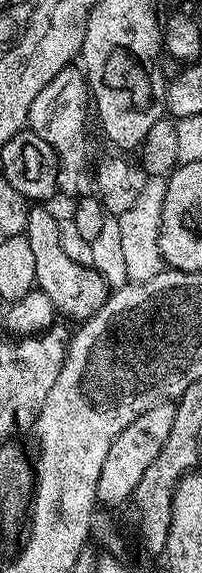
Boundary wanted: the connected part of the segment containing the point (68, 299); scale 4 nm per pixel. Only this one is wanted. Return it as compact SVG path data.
M41 203L30 208L23 234L27 243L31 243L31 252L35 258L36 288L41 289L47 299L51 299L54 310L60 316L62 313L63 316L70 317L73 323L80 323L97 314L99 307L103 307L103 303L109 298L111 289L110 286L105 286L105 281L96 273L96 268L79 265L63 255L63 247L59 247L58 222L53 221L52 215L45 208Z

